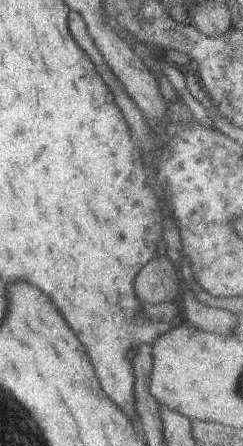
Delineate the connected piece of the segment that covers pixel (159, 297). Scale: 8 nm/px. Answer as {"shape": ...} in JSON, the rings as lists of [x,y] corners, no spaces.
{"shape":[[[166,256],[148,262],[136,276],[136,294],[142,302],[168,302],[170,298],[175,300],[179,292],[179,272]]]}

